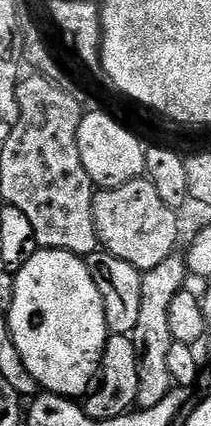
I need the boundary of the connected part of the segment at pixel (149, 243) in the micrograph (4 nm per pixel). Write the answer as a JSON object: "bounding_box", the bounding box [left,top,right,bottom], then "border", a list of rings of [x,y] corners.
{"bounding_box":[93,179,179,271],"border":[[[149,179],[130,181],[116,189],[99,189],[93,203],[95,230],[106,252],[125,259],[133,268],[146,271],[165,263],[179,241],[179,217]]]}

